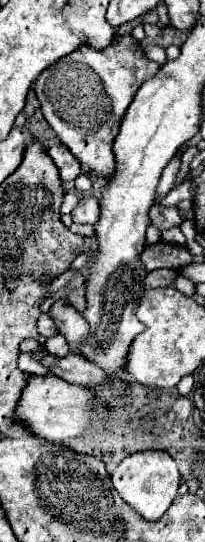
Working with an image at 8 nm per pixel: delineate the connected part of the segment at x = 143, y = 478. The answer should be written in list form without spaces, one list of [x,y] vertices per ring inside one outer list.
[[[144,450],[126,456],[118,468],[112,472],[112,484],[116,492],[144,518],[158,520],[170,508],[172,500],[178,494],[180,474],[174,458],[164,450]]]

